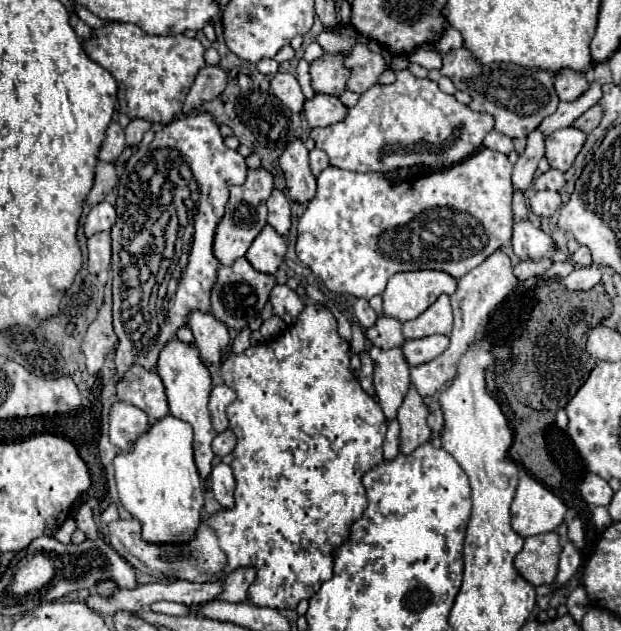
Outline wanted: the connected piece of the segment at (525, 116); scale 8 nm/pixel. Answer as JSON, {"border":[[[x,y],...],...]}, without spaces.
{"border":[[[459,48],[443,56],[443,76],[449,76],[457,90],[471,94],[471,110],[489,112],[495,118],[495,130],[511,138],[525,138],[543,118],[557,110],[559,98],[553,88],[553,74],[547,70],[525,68],[517,64],[479,64],[471,50]]]}

